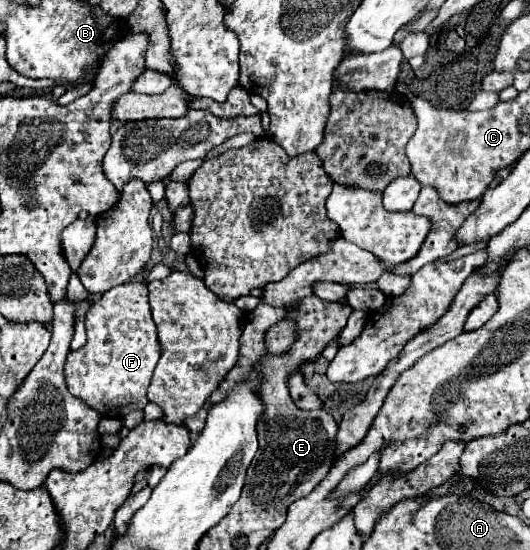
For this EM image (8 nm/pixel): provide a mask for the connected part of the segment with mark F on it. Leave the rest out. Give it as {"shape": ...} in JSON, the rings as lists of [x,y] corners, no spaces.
{"shape":[[[124,283],[102,293],[86,315],[86,335],[86,345],[70,351],[66,357],[64,377],[68,391],[102,417],[122,419],[128,411],[144,409],[152,371],[160,359],[146,285]]]}

